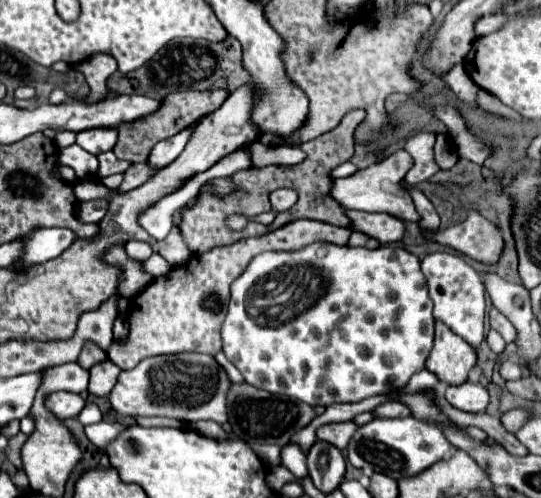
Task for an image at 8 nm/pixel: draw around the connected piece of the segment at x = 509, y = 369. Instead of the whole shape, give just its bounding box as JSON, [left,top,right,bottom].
[500,359,522,381]

